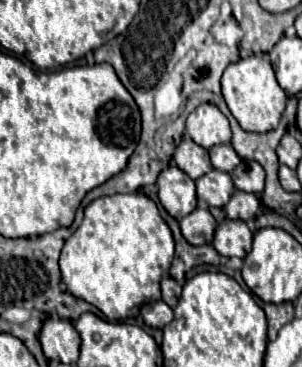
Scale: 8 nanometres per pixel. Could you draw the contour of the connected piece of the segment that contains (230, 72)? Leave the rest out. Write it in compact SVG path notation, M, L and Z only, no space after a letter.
M248 56L244 60L238 60L230 64L222 74L222 94L224 100L232 112L232 116L238 120L238 124L246 132L270 132L278 126L284 104L286 104L286 92L282 92L280 84L274 78L272 64L258 56Z

